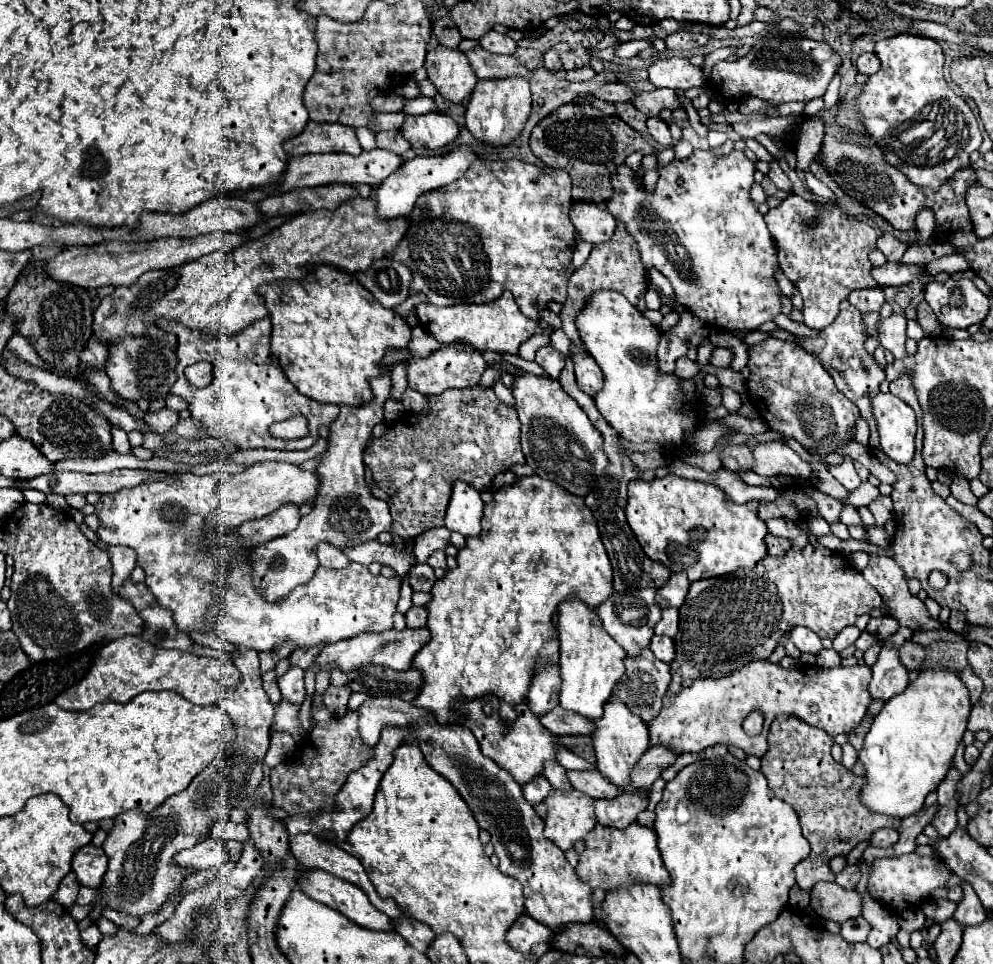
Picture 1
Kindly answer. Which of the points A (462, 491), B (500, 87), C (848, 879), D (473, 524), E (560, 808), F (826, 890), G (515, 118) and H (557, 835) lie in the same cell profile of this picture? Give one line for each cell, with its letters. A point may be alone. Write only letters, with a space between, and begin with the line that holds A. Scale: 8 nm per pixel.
A D
B G
C
E H
F

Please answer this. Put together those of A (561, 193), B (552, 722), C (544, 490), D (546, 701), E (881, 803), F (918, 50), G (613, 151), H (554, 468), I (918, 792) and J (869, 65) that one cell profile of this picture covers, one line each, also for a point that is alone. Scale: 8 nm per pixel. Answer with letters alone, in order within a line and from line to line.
A
B
C
D
E I
F
G
H
J

